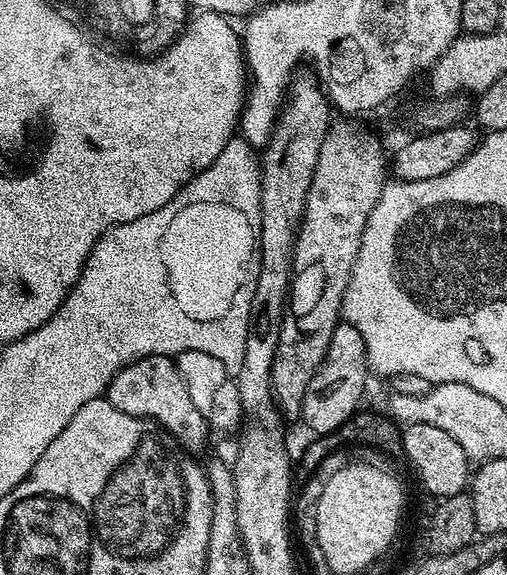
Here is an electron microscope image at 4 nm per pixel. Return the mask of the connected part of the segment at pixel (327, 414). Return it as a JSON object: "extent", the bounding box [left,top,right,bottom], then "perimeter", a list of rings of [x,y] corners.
{"extent":[300,323,370,435],"perimeter":[[[347,323],[336,325],[330,347],[318,371],[314,371],[314,379],[310,379],[306,387],[306,395],[300,408],[302,421],[305,421],[316,435],[342,427],[342,423],[349,421],[361,408],[360,400],[364,397],[364,384],[368,377],[370,378],[370,366],[362,331]]]}

